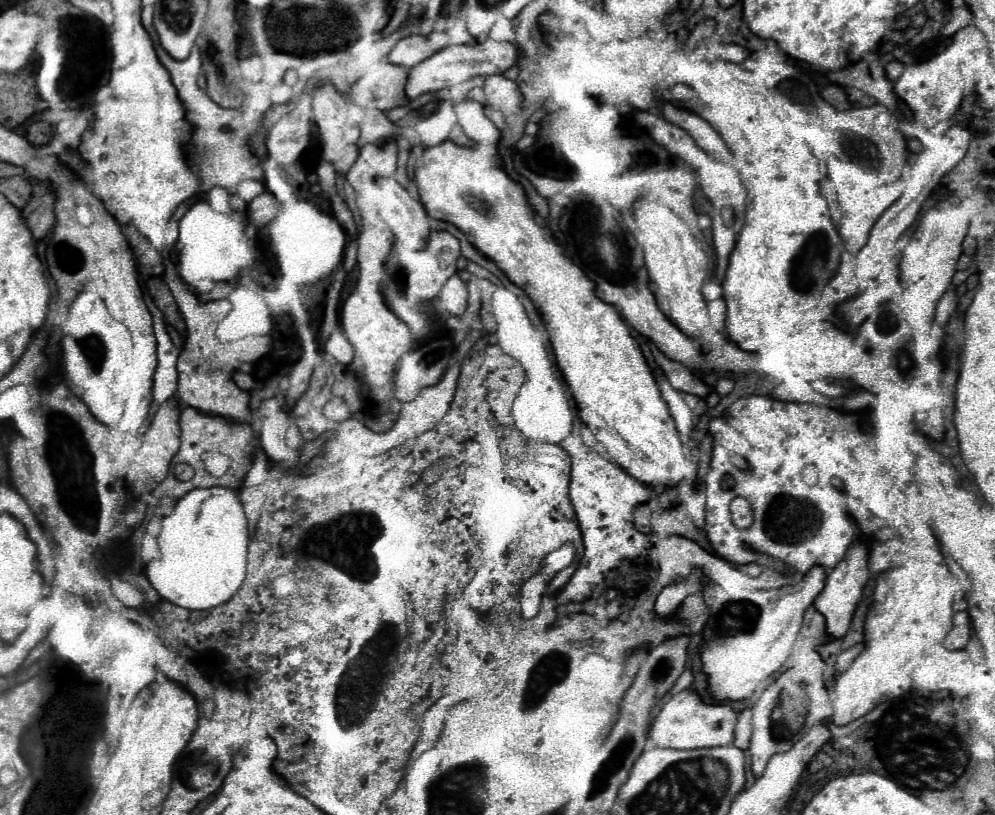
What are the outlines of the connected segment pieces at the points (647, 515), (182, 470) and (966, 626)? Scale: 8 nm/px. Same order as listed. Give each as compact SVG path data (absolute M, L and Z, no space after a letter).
M640 504L640 506L636 508L636 514L634 514L636 526L646 526L648 532L650 532L650 518L652 518L652 514L654 514L654 512L650 510L648 504Z
M171 462L171 466L168 466L168 473L166 478L176 478L178 482L188 482L188 480L194 478L196 470L194 470L194 466L190 466L190 464L186 464L186 462L178 462L178 464L174 464L174 466L172 466Z
M956 612L954 616L954 628L950 630L950 634L944 640L944 646L948 650L960 650L968 644L970 638L970 620L966 616L968 612Z

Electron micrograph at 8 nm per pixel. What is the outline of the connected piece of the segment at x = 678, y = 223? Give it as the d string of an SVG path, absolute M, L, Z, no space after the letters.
M650 194L640 196L632 204L632 218L636 222L636 230L632 234L644 252L648 286L656 298L660 312L670 322L674 322L686 336L694 340L704 340L704 330L710 324L708 306L702 296L702 286L708 274L708 260L704 250L692 236L688 224L668 206L658 204L658 200L652 198Z

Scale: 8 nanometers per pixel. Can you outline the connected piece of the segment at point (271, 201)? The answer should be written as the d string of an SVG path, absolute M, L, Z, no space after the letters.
M262 192L262 194L256 196L248 206L250 206L250 218L252 218L252 222L254 222L256 226L268 224L268 222L276 216L276 212L278 212L278 208L280 208L278 200L276 200L274 194L270 194L270 192Z

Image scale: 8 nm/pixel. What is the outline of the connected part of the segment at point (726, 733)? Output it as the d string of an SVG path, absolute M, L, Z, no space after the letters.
M692 690L674 694L654 718L650 728L650 740L658 748L676 748L676 750L694 750L694 748L714 748L728 746L734 740L736 714L730 706L724 704L702 704Z

